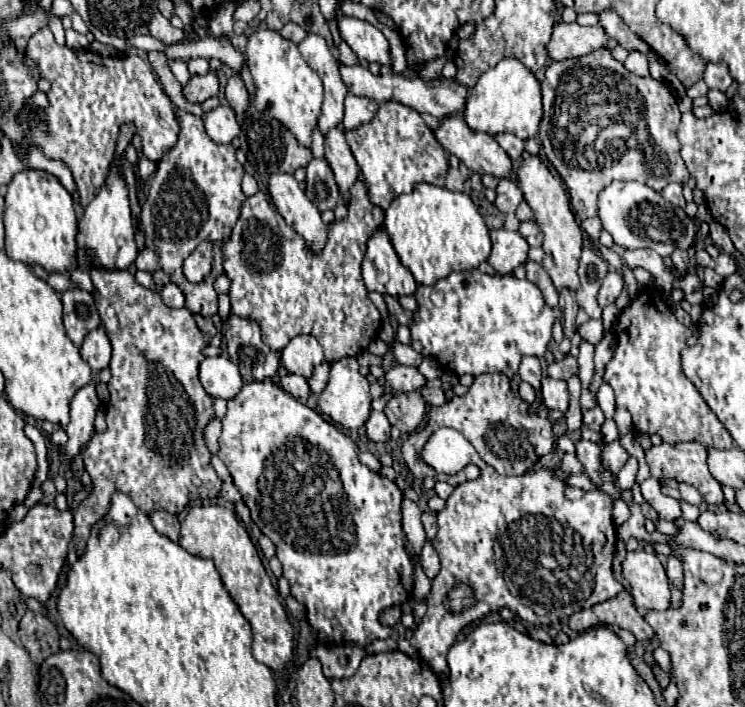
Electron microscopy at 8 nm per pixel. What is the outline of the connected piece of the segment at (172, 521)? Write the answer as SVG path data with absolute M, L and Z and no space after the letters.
M155 510L151 514L151 522L153 522L153 526L159 534L167 536L173 542L179 540L179 520L177 520L177 516L173 516L169 512L163 512L163 510Z

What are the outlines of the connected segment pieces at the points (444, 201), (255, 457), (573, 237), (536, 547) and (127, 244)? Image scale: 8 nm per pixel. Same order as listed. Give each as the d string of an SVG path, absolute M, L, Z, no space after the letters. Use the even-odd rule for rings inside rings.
M419 184L411 194L397 196L385 212L385 230L417 284L435 284L451 272L477 268L491 252L489 230L473 200L433 184Z
M263 380L263 382L247 382L241 392L227 402L227 416L221 420L223 422L223 432L219 436L219 458L225 462L225 466L229 468L235 486L239 488L239 492L243 494L245 504L251 510L251 518L253 522L261 528L261 532L265 536L271 538L271 542L277 548L277 558L283 564L283 576L287 578L289 586L291 586L291 594L305 606L307 610L307 620L313 626L313 632L319 640L325 642L333 642L333 644L359 644L359 646L367 646L373 640L385 640L391 636L391 628L383 626L379 622L379 614L395 604L405 604L413 592L413 560L409 556L409 552L405 550L405 538L403 538L403 528L401 528L401 490L397 488L395 482L391 482L389 478L371 472L367 466L363 466L357 460L357 444L341 434L333 424L329 424L327 420L321 418L321 414L317 414L315 410L311 410L309 406L301 404L299 400L295 400L289 392L281 390L277 384L273 384L271 380ZM263 448L269 448L267 456L263 456ZM299 496L305 496L305 500L301 502Z
M539 156L525 158L521 168L515 172L515 180L517 180L519 188L523 190L525 200L529 202L529 206L535 214L535 222L543 234L545 256L543 256L541 266L551 276L557 292L561 292L563 288L575 292L579 288L577 266L579 266L579 256L581 256L581 248L583 248L583 230L571 212L569 198L567 198L567 192L565 192L561 180L549 172L549 168L539 160Z
M437 428L419 452L419 458L436 471L444 471L444 467L450 464L477 464L481 468L481 476L459 484L447 498L447 506L437 514L439 528L433 544L441 558L441 570L431 582L427 614L413 632L415 648L437 674L449 672L445 658L463 626L483 618L487 612L497 612L501 606L509 606L519 618L531 624L537 622L537 616L543 624L555 624L563 616L571 616L573 612L615 598L623 590L623 586L613 578L611 568L617 532L611 516L613 500L605 492L593 490L579 500L569 500L565 496L563 482L547 468L525 476L501 476L487 466L471 443L453 428ZM500 523L507 524L507 566L503 576L515 596L507 590L493 560L493 544L497 540L497 525ZM543 556L547 556L547 560L557 560L559 578L555 578L553 568L545 568L545 560L541 562ZM457 584L467 584L473 590L477 588L477 596L473 592L475 604L463 612L451 612L445 600ZM527 606L533 608L533 612L529 612Z
M115 154L115 160L111 162L111 172L103 188L89 202L83 218L79 220L79 234L77 234L77 246L79 246L77 260L79 262L123 270L123 268L129 268L129 264L137 256L137 246L133 238L133 218L131 218L131 206L129 206L129 190L123 178L121 164L123 164L121 158Z

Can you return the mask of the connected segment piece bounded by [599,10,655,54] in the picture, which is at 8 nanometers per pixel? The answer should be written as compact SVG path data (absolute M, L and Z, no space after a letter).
M611 10L601 12L601 14L599 14L599 22L603 24L605 32L607 32L609 36L613 36L625 50L629 50L629 52L637 50L637 52L643 52L643 54L655 52L643 38L635 36L635 32L631 32L631 30L625 26L625 22L623 22L615 12L611 12Z

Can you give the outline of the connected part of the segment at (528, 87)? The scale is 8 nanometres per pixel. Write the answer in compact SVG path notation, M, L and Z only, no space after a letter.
M503 58L495 68L479 76L477 84L469 90L467 104L463 108L463 120L475 132L487 132L491 136L511 132L521 140L537 136L539 122L543 118L541 88L533 72L529 72L517 58Z

